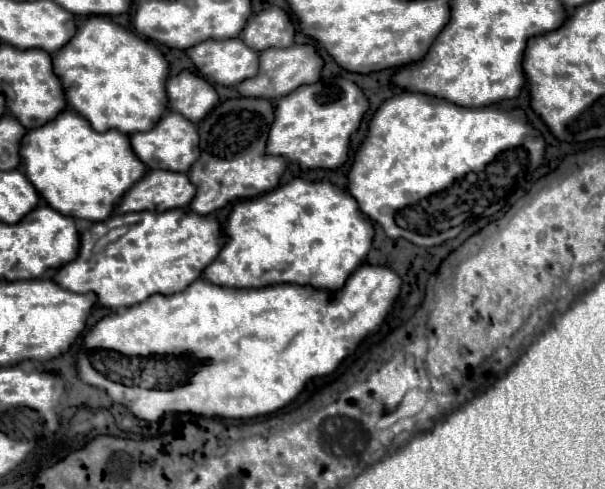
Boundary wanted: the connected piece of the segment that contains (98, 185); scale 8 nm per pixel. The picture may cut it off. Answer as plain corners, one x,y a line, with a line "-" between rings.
71,109
63,111
53,123
45,123
45,127
31,129
25,135
21,141
21,161
25,175
29,175
29,181
53,209
87,221
111,217
121,197
147,173
125,133
115,129
97,133
85,117

